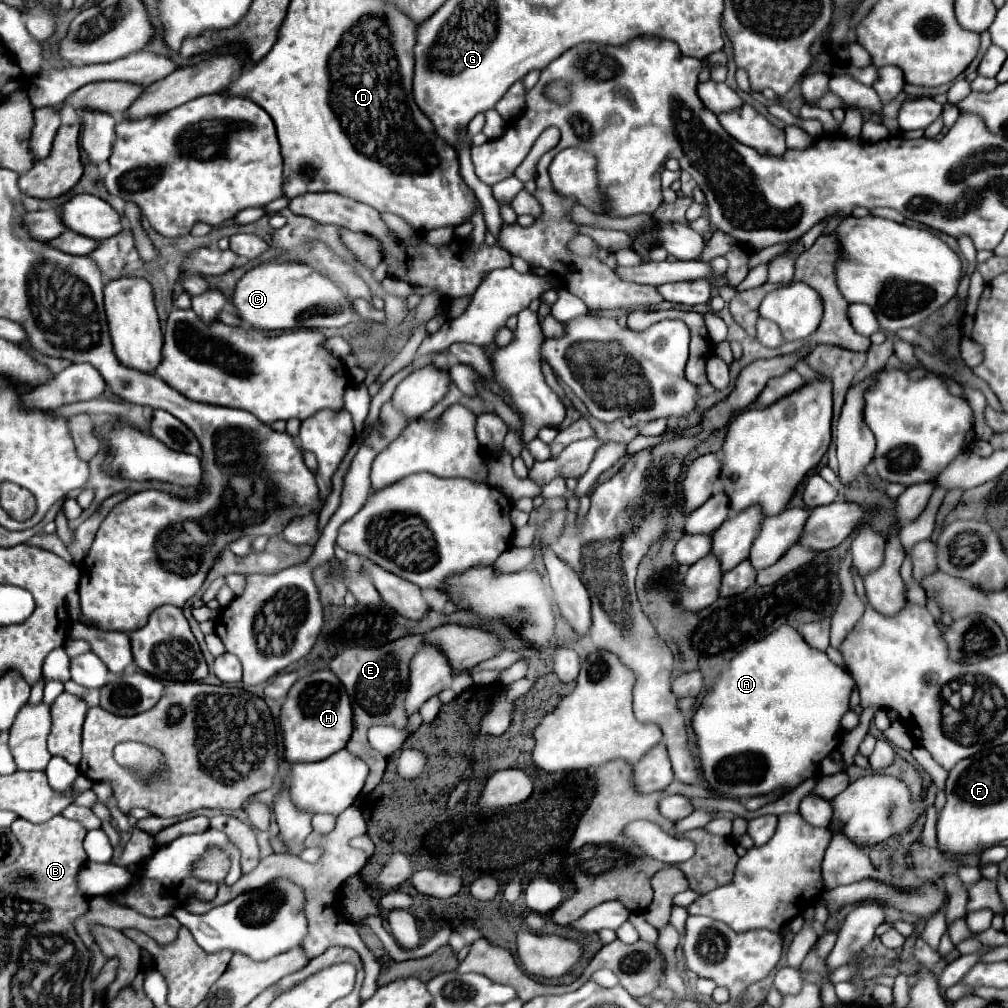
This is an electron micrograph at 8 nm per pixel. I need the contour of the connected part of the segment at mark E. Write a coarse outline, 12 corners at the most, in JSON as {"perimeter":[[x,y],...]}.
{"perimeter":[[408,636],[382,648],[348,648],[330,662],[354,712],[346,750],[384,774],[368,728],[402,728]]}

